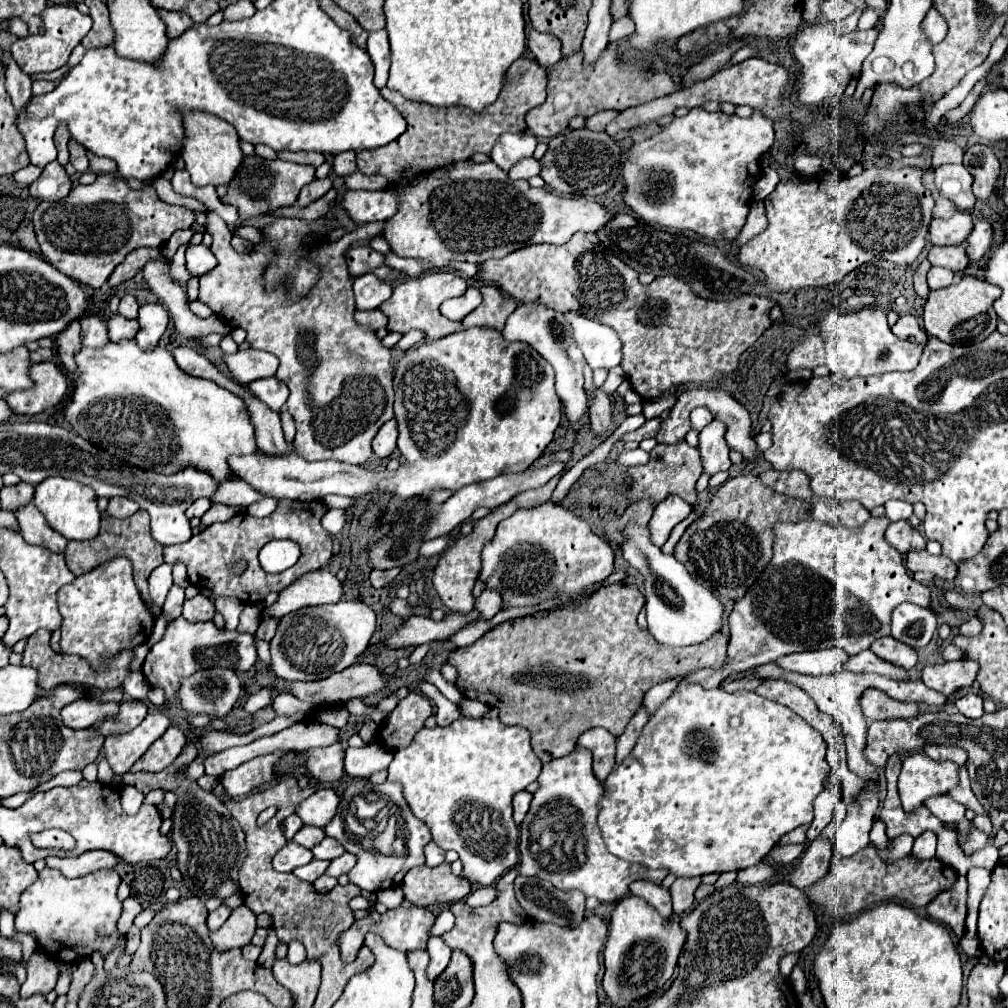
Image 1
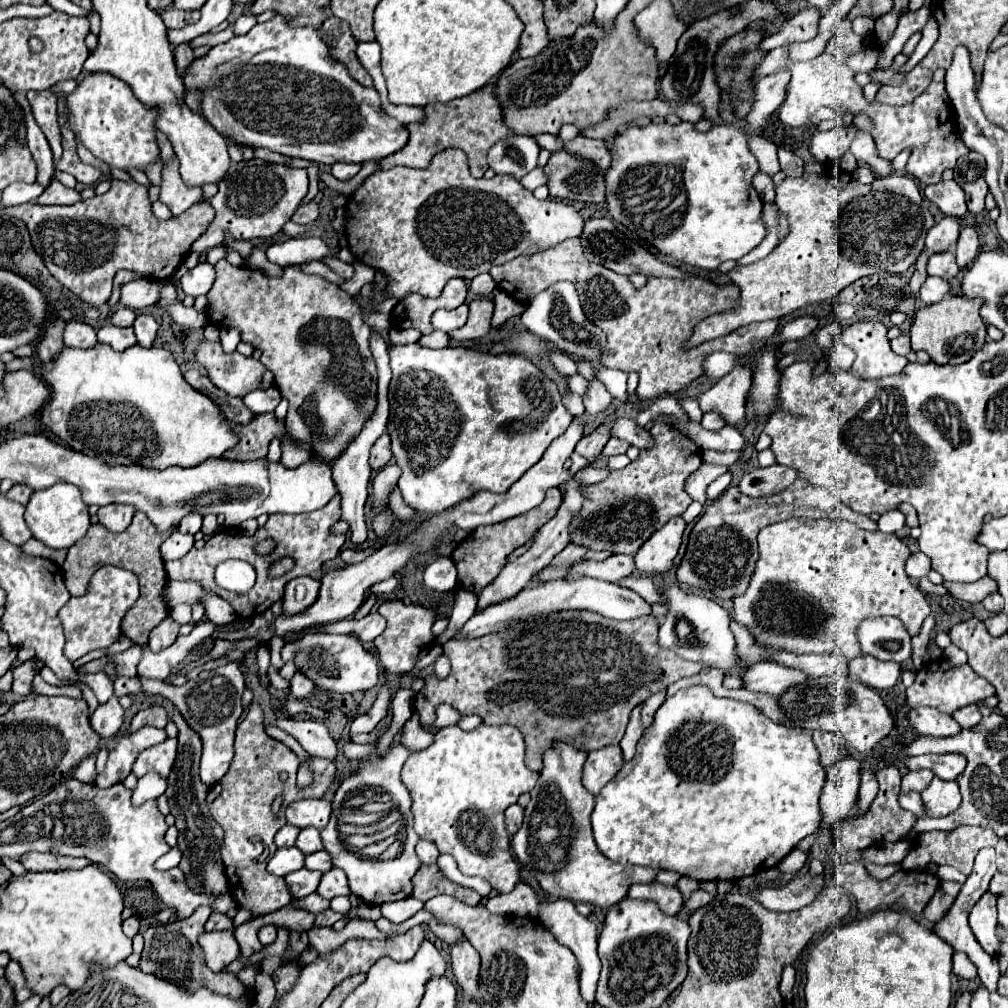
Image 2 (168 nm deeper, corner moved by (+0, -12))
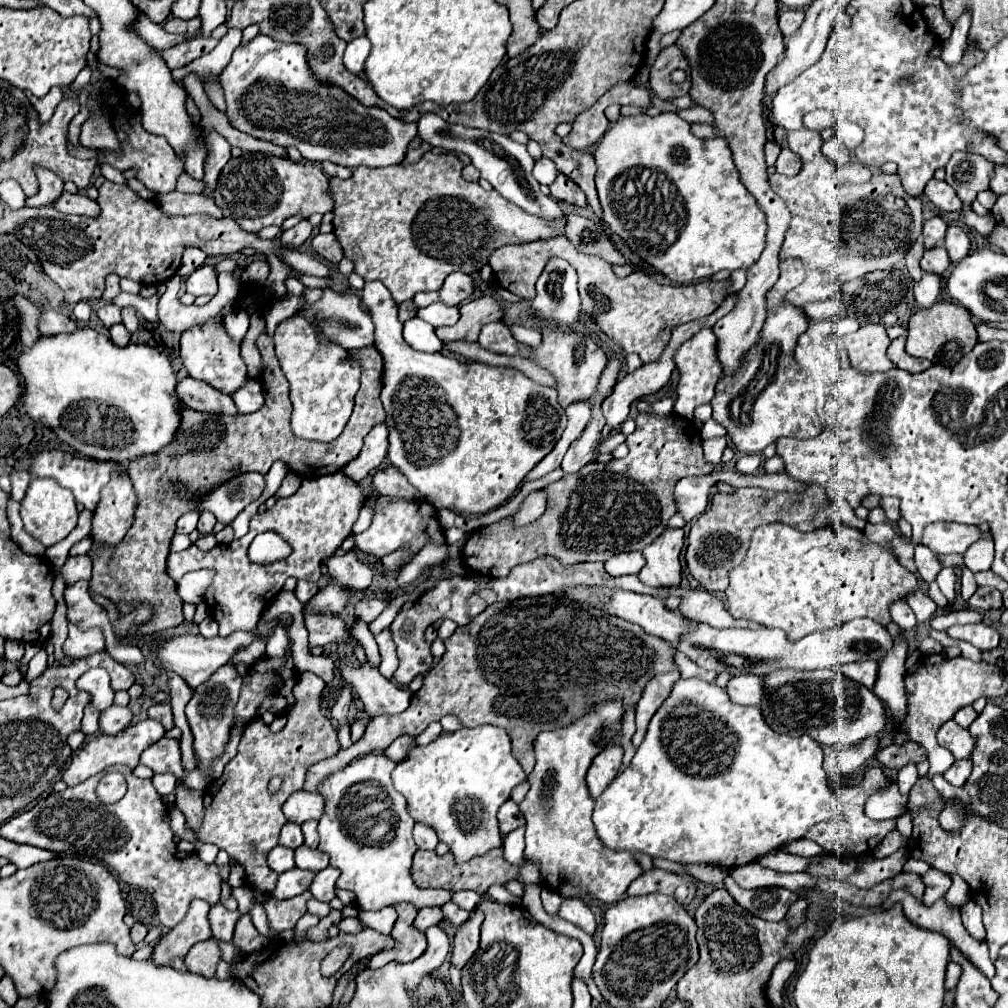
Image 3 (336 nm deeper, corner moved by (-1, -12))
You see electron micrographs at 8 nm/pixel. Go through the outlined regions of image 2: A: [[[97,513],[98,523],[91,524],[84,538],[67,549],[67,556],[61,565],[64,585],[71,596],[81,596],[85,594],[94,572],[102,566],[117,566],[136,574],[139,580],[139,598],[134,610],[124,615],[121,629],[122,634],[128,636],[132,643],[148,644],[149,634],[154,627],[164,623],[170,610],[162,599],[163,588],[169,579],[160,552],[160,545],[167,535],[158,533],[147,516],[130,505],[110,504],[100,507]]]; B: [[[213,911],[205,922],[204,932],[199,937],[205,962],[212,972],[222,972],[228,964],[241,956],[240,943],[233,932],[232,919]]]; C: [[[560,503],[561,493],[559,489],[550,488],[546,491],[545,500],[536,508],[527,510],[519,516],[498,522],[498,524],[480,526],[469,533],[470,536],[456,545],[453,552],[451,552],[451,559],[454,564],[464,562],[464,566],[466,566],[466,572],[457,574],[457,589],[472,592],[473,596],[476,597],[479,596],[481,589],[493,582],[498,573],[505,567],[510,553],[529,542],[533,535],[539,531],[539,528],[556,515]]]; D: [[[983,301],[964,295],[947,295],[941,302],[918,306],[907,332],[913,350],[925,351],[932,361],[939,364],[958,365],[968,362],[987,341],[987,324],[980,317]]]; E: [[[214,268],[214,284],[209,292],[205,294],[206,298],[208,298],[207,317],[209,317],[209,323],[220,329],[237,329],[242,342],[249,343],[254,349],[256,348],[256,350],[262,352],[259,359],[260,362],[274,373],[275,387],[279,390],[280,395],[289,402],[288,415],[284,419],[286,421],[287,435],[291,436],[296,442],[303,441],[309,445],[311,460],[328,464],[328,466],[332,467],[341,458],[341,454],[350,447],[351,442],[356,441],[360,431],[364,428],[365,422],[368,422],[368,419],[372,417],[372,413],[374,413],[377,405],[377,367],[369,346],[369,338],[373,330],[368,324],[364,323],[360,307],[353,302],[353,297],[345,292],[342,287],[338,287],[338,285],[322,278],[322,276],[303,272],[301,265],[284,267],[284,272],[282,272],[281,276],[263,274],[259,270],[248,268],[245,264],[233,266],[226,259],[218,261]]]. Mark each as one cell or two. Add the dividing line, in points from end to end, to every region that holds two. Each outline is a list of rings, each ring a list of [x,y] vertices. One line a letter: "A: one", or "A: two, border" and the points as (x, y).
A: two, border (137, 511), (129, 524), (118, 532), (111, 531), (99, 521)
B: two, border (232, 929), (218, 929), (204, 931)
C: one
D: one
E: one

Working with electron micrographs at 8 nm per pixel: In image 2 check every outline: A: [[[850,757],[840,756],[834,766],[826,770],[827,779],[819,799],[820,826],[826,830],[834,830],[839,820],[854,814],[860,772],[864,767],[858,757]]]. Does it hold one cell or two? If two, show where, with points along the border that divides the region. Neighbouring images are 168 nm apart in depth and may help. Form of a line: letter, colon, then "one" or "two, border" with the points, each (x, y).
A: one

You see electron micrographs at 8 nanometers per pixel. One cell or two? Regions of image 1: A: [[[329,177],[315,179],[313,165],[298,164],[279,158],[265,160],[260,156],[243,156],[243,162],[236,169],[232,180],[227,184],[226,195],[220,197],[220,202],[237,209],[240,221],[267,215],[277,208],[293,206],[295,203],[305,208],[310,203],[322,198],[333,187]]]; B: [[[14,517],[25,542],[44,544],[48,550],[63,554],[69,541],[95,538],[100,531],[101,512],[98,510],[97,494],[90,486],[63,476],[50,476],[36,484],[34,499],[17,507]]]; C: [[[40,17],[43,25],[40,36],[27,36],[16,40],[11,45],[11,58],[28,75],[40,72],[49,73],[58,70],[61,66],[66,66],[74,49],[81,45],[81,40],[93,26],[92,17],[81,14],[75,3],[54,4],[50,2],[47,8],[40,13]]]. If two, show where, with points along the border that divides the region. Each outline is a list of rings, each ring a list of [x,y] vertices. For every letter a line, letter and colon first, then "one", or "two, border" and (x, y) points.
A: two, border (314, 179), (299, 191), (296, 199), (297, 202)
B: two, border (32, 502), (44, 520), (68, 541)
C: one

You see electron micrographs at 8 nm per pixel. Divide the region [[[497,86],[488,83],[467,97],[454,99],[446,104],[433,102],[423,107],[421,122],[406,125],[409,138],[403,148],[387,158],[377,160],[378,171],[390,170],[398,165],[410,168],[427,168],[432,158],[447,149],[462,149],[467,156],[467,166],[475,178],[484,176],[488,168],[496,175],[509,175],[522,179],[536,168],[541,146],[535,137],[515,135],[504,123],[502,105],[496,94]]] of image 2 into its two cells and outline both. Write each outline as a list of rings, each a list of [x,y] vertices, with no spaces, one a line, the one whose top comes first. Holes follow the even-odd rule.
[[[488,83],[467,97],[454,99],[446,104],[433,102],[423,107],[421,122],[406,125],[409,138],[403,148],[387,158],[377,160],[378,171],[390,170],[398,165],[410,168],[427,168],[432,158],[447,149],[462,149],[467,156],[467,166],[475,178],[484,176],[489,168],[488,152],[495,142],[515,136],[515,132],[504,123],[502,105],[496,94],[497,86]]]
[[[511,136],[495,142],[488,152],[489,168],[496,175],[522,179],[536,168],[541,146],[531,136]]]

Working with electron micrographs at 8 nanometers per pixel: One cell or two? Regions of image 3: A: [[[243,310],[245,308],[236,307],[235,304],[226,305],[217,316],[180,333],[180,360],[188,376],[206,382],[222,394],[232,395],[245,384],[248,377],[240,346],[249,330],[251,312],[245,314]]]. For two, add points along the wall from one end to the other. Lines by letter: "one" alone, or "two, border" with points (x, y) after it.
A: two, border (235, 306), (223, 319), (223, 323), (226, 331), (240, 343)

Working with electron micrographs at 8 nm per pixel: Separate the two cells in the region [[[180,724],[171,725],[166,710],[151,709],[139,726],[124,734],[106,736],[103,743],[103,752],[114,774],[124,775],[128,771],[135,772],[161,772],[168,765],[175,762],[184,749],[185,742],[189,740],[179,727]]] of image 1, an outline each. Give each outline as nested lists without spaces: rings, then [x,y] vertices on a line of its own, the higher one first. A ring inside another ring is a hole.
[[[151,709],[139,726],[124,734],[106,736],[103,752],[114,774],[124,775],[171,725],[166,710]]]
[[[180,724],[170,725],[161,738],[151,744],[148,750],[131,767],[131,772],[161,772],[175,762],[189,740],[179,727]]]

